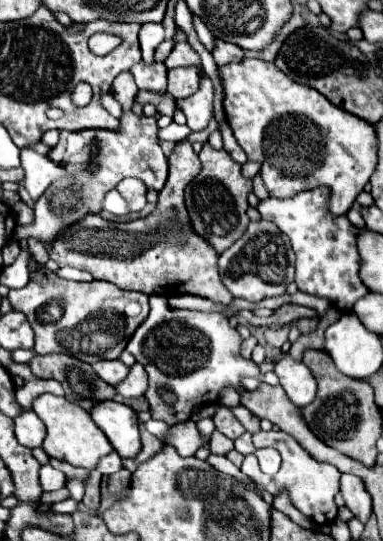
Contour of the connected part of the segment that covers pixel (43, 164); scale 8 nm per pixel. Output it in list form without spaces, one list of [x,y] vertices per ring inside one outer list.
[[[31,147],[21,149],[21,167],[25,169],[25,187],[33,199],[39,199],[53,181],[65,175],[63,165],[57,165],[47,155],[39,155]]]

